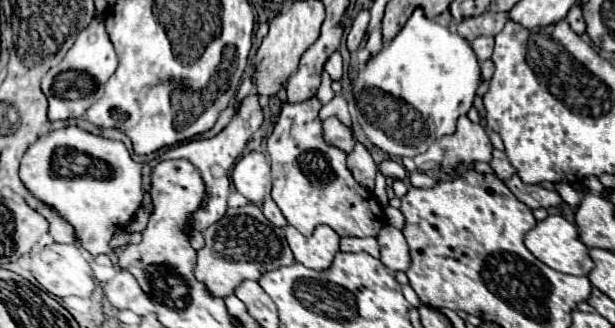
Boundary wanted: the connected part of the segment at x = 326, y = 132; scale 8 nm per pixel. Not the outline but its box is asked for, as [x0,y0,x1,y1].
[322,117,356,153]

